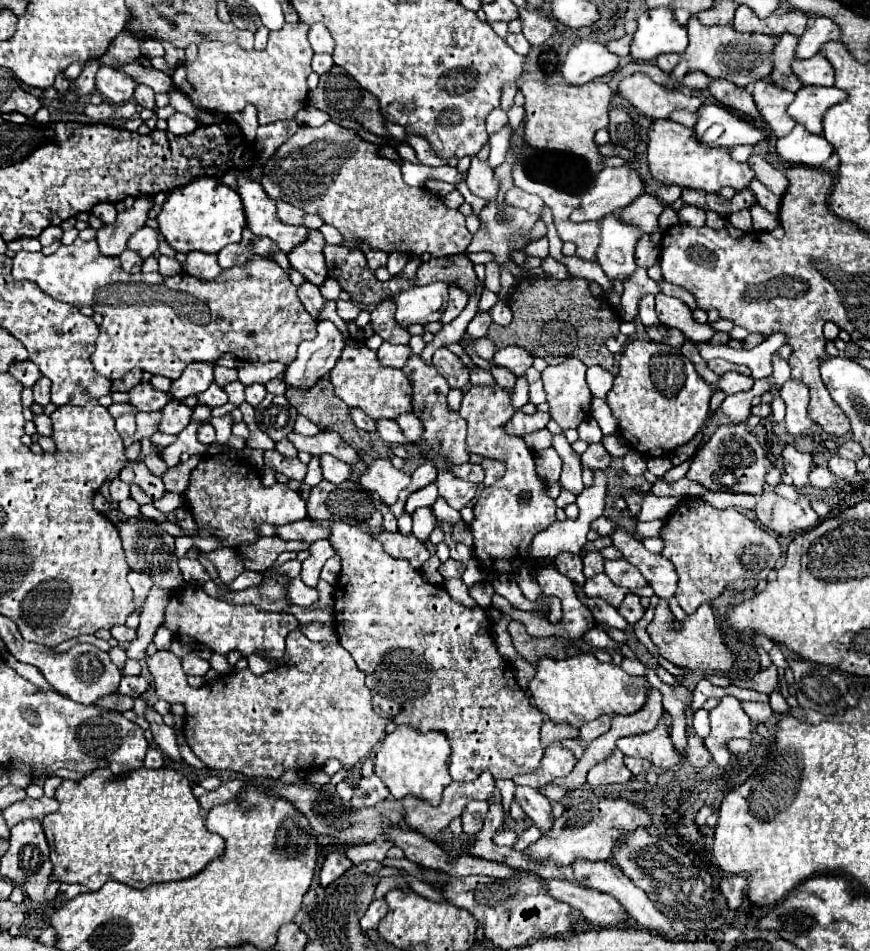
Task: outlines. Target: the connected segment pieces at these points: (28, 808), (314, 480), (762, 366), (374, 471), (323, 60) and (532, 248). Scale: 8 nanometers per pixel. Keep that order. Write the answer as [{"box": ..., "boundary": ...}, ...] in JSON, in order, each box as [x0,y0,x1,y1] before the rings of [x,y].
[{"box":[3,797,59,827],"boundary":[[[41,797],[41,799],[23,799],[13,803],[11,807],[7,807],[3,811],[3,817],[7,821],[9,827],[25,821],[25,819],[43,819],[49,813],[55,813],[59,809],[57,799],[49,799],[49,797]]]},{"box":[303,457,323,487],"boundary":[[[311,457],[311,461],[309,461],[309,471],[307,471],[307,477],[303,479],[303,483],[309,483],[309,485],[313,487],[313,485],[317,485],[321,479],[323,479],[323,475],[321,475],[319,457]]]},{"box":[697,333,785,379],"boundary":[[[775,333],[771,335],[767,341],[763,341],[761,345],[757,345],[755,349],[751,351],[745,351],[745,349],[731,349],[729,345],[709,345],[709,343],[697,343],[701,355],[705,361],[711,361],[715,357],[721,357],[721,359],[727,359],[731,363],[739,363],[739,365],[747,365],[753,373],[751,377],[753,379],[763,379],[763,377],[769,377],[773,373],[773,365],[771,365],[771,357],[773,353],[785,343],[785,335],[781,333]]]},{"box":[359,459,411,505],"boundary":[[[389,459],[375,461],[359,479],[367,491],[375,491],[383,503],[393,505],[399,497],[399,491],[409,485],[411,477],[395,469]]]},{"box":[313,53,333,75],"boundary":[[[315,53],[313,57],[313,71],[317,75],[323,75],[325,71],[329,71],[333,67],[333,59],[331,55],[325,55],[325,53]]]},{"box":[525,238,549,259],"boundary":[[[542,238],[528,245],[525,249],[525,254],[545,259],[549,255],[549,243],[547,238]]]}]

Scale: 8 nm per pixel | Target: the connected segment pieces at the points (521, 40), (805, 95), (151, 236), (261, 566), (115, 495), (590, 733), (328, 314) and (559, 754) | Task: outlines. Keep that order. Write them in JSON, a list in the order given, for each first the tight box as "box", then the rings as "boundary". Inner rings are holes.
[{"box":[505,33,529,55],"boundary":[[[507,33],[505,41],[507,41],[517,53],[521,53],[521,55],[527,55],[527,53],[529,53],[529,41],[527,41],[521,33],[519,33],[519,35],[515,35],[515,33]]]},{"box":[789,85,847,133],"boundary":[[[807,85],[797,91],[795,101],[789,105],[789,115],[797,123],[805,125],[811,133],[823,133],[823,115],[829,107],[847,99],[847,93],[837,87],[817,87]]]},{"box":[127,227,157,259],"boundary":[[[141,227],[127,243],[127,247],[131,251],[137,251],[143,259],[151,257],[157,251],[157,231],[153,231],[151,227]]]},{"box":[239,537,309,571],"boundary":[[[261,537],[255,545],[243,545],[239,549],[243,563],[251,571],[267,571],[279,553],[283,551],[305,551],[309,549],[309,543],[301,541],[283,541],[281,537]]]},{"box":[109,479,129,501],"boundary":[[[115,479],[109,485],[109,495],[113,501],[125,501],[125,499],[129,499],[129,485],[123,483],[121,479]]]},{"box":[581,715,611,743],"boundary":[[[601,715],[601,717],[597,717],[597,719],[593,719],[593,721],[589,721],[589,723],[585,723],[583,727],[581,727],[581,741],[583,743],[591,743],[593,739],[597,739],[597,737],[601,737],[603,733],[607,733],[609,731],[609,725],[611,725],[611,715]]]},{"box":[321,301,349,339],"boundary":[[[325,301],[325,305],[321,307],[321,319],[329,319],[329,321],[333,321],[335,325],[339,325],[339,329],[345,333],[345,339],[349,339],[349,331],[347,331],[347,323],[343,321],[343,319],[339,319],[339,315],[337,315],[337,311],[335,311],[335,305],[337,305],[337,301]]]},{"box":[513,741,577,787],"boundary":[[[557,741],[557,743],[547,745],[547,749],[543,753],[543,759],[541,759],[541,765],[533,773],[517,775],[513,781],[515,781],[515,785],[543,787],[543,785],[551,783],[553,779],[567,777],[573,771],[575,763],[577,763],[575,755]]]}]

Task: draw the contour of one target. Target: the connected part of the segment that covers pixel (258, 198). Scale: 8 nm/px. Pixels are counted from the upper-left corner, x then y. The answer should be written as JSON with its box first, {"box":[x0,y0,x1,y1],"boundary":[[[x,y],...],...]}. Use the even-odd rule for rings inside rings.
{"box":[239,175,309,253],"boundary":[[[245,175],[239,177],[239,195],[245,205],[249,229],[255,235],[269,237],[275,241],[283,253],[293,251],[309,235],[305,225],[287,225],[277,217],[275,201],[265,193],[259,181],[251,181]]]}

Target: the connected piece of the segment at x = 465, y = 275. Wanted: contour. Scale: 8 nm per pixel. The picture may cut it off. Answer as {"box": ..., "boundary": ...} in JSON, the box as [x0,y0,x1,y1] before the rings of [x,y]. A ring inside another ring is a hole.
{"box":[411,255,475,295],"boundary":[[[455,255],[449,259],[429,259],[427,263],[421,263],[421,267],[417,269],[415,279],[411,281],[413,285],[427,285],[431,281],[459,281],[461,287],[465,287],[465,291],[469,295],[473,295],[475,291],[475,271],[473,271],[473,263],[465,257],[465,255]]]}

